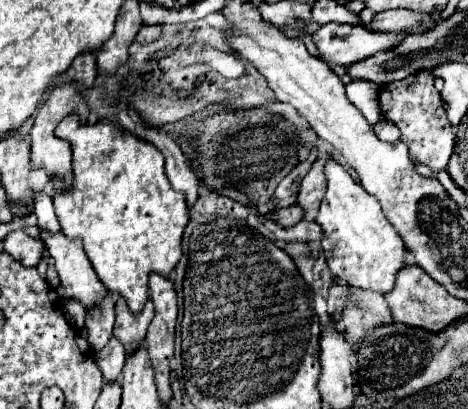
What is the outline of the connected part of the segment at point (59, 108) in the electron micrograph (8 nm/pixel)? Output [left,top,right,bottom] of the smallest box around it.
[30,84,88,182]

